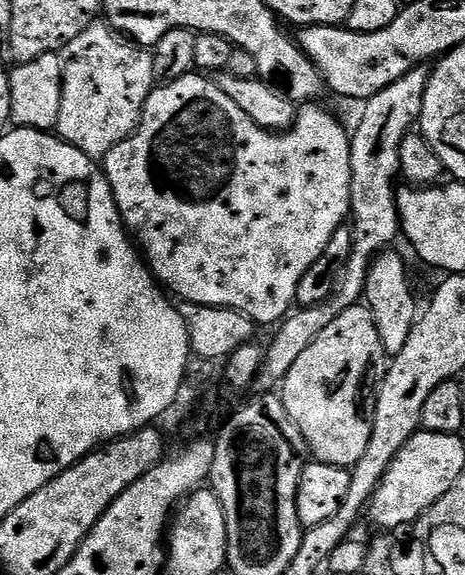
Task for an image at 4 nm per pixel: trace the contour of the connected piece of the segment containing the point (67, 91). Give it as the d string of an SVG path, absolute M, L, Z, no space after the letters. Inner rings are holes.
M95 20L72 43L60 51L62 62L62 98L60 115L56 126L57 136L72 147L84 151L84 155L95 159L105 159L108 151L138 130L146 100L156 87L152 75L152 52L149 48L135 45L125 36L119 35L106 24L105 20Z

